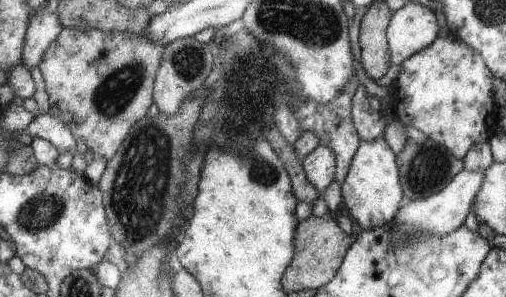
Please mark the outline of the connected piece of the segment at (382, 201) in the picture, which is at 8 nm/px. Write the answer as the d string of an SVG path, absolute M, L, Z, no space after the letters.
M383 135L364 140L359 145L341 188L343 205L362 230L382 227L396 217L399 209L405 205L406 197L402 194L398 155L390 149Z

